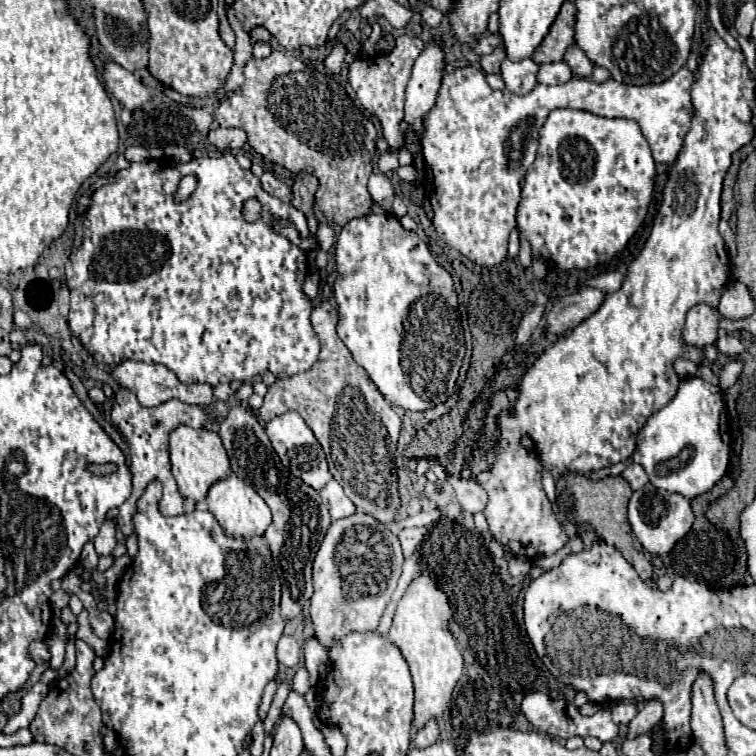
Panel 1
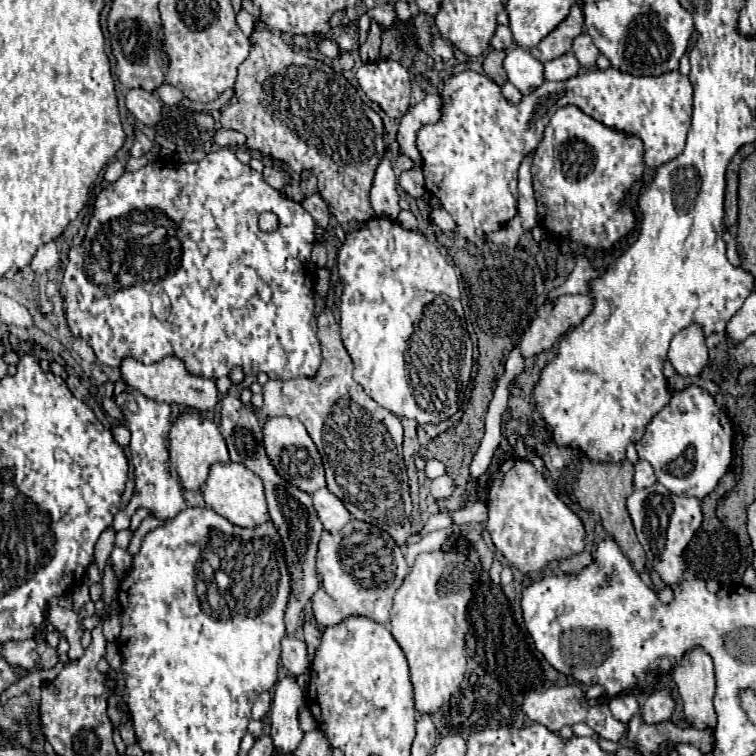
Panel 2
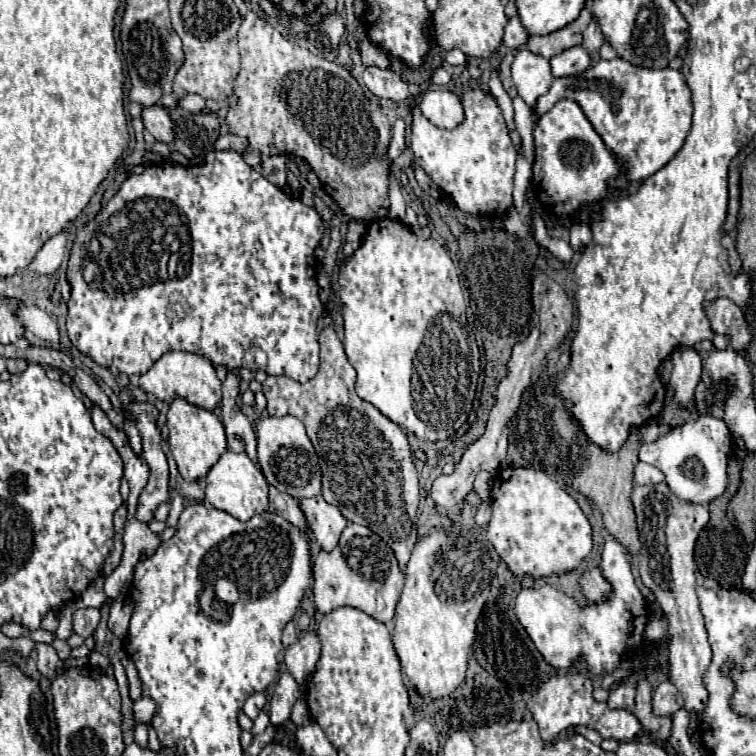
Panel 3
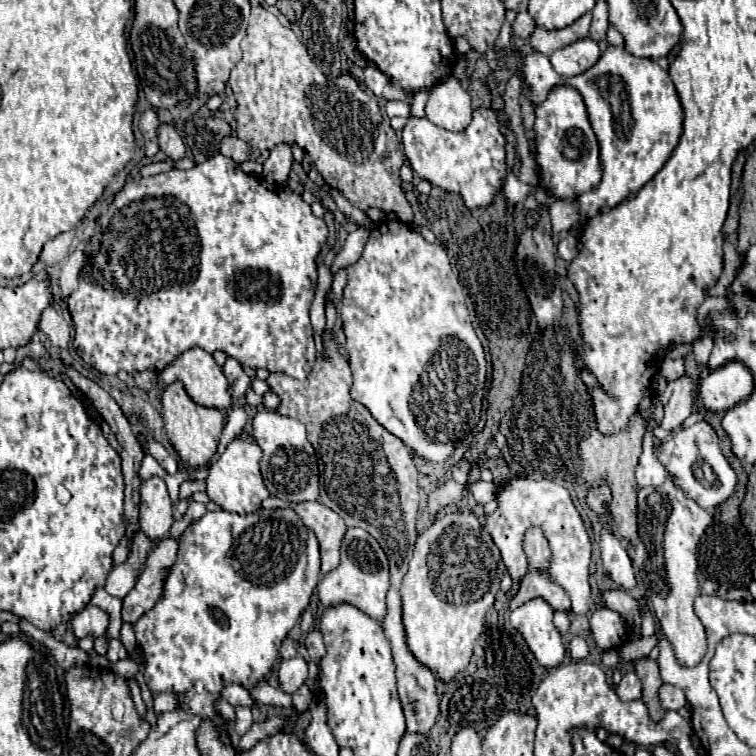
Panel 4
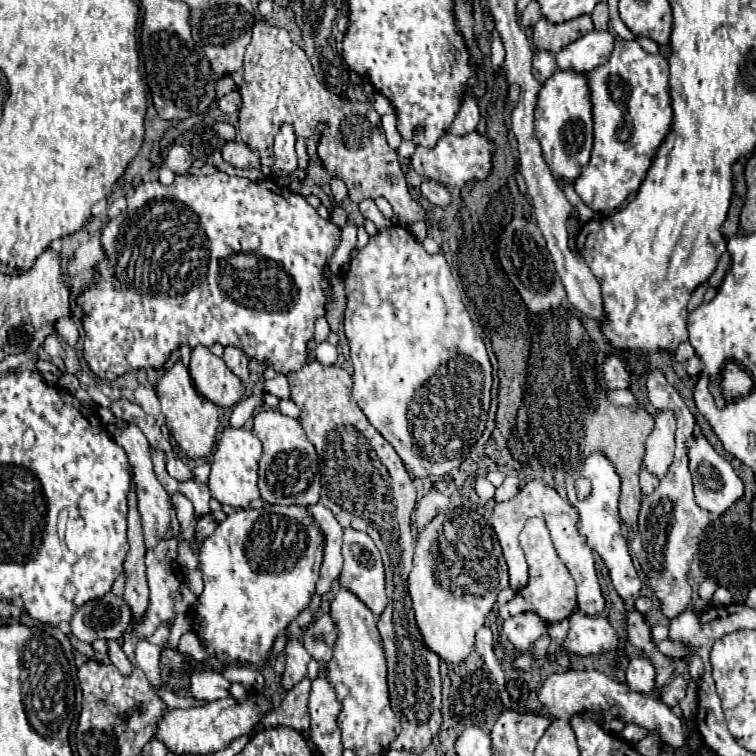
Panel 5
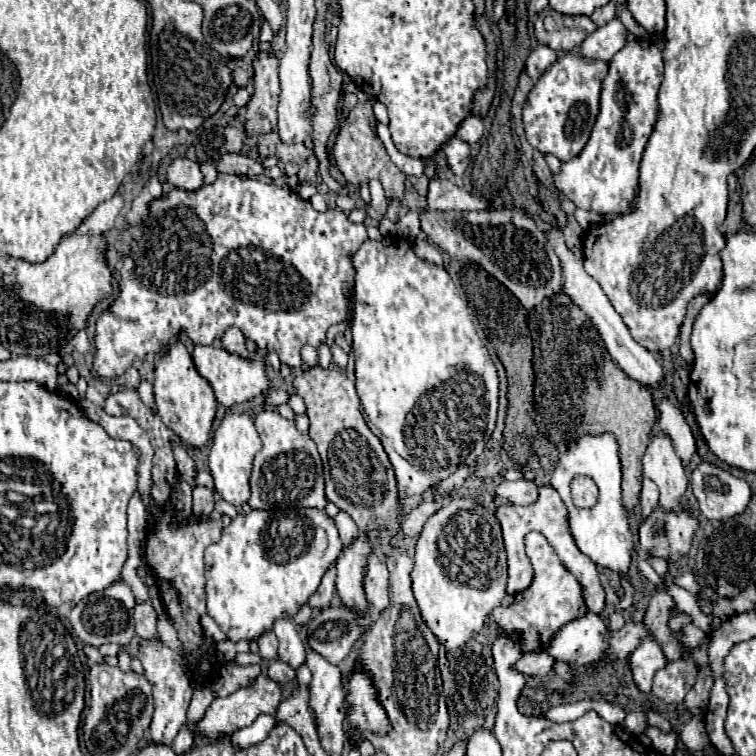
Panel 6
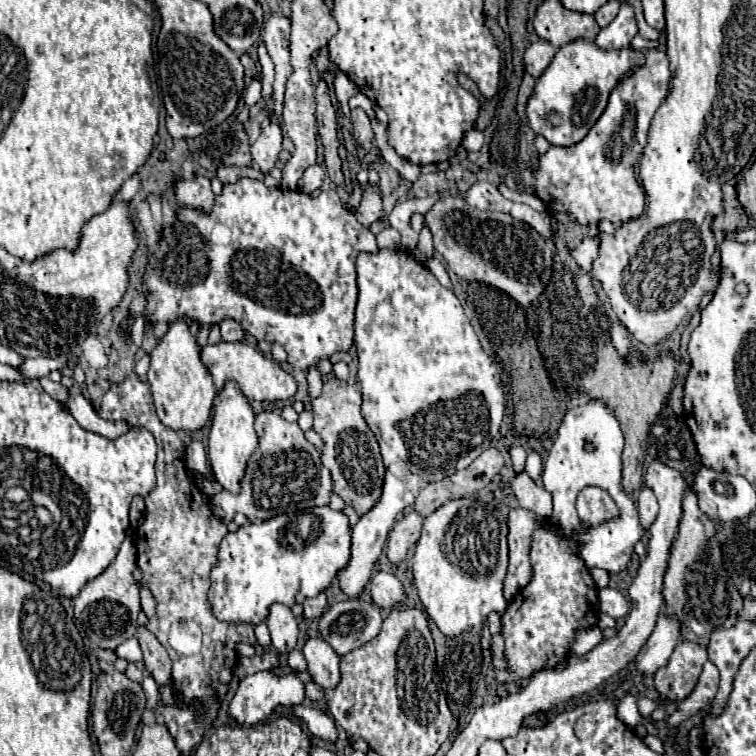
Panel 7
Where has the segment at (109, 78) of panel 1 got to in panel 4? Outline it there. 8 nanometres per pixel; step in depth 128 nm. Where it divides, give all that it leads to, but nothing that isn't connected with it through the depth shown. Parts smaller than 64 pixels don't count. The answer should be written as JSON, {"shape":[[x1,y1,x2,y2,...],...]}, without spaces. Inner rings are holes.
{"shape":[[160,124,160,128,158,128,158,142,160,142,160,150,164,150,164,154,170,160,180,162,180,160,186,158,186,146,184,146,182,138,178,136,178,132,174,130,174,126]]}

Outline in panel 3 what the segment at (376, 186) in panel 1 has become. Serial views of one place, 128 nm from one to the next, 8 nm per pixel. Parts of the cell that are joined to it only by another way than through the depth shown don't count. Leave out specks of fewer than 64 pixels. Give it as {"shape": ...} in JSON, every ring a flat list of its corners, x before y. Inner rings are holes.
{"shape":[[398,118,396,124,392,126,392,142,390,142,390,150,388,150,388,158,394,160,400,156,404,148,404,120]]}

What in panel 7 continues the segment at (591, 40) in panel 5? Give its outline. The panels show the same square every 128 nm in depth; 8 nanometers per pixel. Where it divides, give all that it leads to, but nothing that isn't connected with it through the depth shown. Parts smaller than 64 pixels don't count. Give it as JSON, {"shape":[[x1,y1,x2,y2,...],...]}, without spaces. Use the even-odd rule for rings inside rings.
{"shape":[[622,2,618,16,614,18,612,24,600,30,596,36,596,44,604,50,614,50,614,48,624,48,630,46,632,38,638,34,638,24,634,16,634,8,630,2]]}

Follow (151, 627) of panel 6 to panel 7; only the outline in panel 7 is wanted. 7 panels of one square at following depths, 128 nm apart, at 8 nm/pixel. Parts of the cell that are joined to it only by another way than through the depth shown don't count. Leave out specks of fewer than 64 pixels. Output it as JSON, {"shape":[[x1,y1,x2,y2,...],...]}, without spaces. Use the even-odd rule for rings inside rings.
{"shape":[[138,628,138,640,144,652,144,666,160,686,168,686,172,674,172,660,166,648,146,628]]}

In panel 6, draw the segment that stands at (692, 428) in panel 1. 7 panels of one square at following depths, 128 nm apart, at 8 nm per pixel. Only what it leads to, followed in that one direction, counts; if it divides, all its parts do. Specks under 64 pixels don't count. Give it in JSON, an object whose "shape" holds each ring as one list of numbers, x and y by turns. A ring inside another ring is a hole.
{"shape":[[700,462,692,472,692,492,700,512,708,520,734,518,742,514,750,502,750,486,746,480,706,462]]}

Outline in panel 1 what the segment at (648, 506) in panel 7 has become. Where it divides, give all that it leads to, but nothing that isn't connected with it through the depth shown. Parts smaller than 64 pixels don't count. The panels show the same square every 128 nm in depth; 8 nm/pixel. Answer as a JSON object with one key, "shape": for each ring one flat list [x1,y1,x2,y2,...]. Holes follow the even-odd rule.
{"shape":[[640,464,628,466,628,468,622,472,622,476,630,482,632,490,640,490,644,484,648,484,648,474,644,472,644,468,642,468]]}

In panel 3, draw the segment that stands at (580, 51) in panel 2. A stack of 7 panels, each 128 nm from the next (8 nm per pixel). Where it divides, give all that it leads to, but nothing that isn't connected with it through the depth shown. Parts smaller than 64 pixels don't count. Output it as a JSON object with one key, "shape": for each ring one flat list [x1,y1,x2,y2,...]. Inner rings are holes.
{"shape":[[592,20,592,22,588,24,588,28,584,30,584,42,582,42,582,46,588,48,590,54,598,54,602,42,604,42,604,34,602,34,602,30,600,30,600,24,598,24,596,20]]}

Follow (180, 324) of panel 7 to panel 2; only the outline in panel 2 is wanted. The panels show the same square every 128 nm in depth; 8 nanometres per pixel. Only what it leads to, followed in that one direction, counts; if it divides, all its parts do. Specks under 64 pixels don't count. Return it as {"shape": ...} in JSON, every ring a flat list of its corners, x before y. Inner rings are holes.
{"shape":[[182,412,170,428,170,464,176,468,178,478,186,490,200,490,208,478,214,462,228,462,228,450,220,428,202,414]]}

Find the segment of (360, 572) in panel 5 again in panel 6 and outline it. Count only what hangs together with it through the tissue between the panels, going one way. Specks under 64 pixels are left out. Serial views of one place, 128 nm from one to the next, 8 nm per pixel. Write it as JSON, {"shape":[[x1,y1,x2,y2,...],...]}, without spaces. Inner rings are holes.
{"shape":[[338,512,338,516,334,518,336,520,336,526,340,530,340,538,344,542,344,546,348,546,352,542,354,536,358,536,358,526,356,522,346,514,346,512],[374,554,368,558,364,590,366,590,368,602,374,606,376,612,382,612,384,608,388,608,388,568]]}

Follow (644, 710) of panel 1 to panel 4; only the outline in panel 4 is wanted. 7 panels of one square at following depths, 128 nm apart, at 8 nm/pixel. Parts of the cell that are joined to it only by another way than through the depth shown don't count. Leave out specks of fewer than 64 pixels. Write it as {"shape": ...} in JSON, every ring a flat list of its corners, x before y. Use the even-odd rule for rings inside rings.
{"shape":[[664,684,664,688,660,688,660,704,664,710,680,710,686,704,686,696,680,688]]}

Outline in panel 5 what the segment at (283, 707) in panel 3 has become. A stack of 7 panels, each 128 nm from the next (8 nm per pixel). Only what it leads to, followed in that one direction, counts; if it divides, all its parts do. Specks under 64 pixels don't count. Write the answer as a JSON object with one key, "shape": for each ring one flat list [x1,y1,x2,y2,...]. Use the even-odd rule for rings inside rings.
{"shape":[[286,632,286,670,282,674,282,686,286,690,290,690,296,682,300,682,306,676,306,664,312,660,312,656,308,656,306,648,302,646,302,642,292,636,290,632]]}

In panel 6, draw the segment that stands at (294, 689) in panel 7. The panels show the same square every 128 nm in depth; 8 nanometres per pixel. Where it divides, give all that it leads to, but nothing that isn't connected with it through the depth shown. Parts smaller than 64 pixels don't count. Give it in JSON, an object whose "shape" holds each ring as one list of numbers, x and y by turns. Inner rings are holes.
{"shape":[[258,676,254,682,236,690,234,694,230,694,226,698,216,698,212,702,212,706,206,710,206,716,198,722,196,732,204,734,204,736,210,736,210,738,230,736,236,730,250,726,260,714,274,714,280,702,282,702,282,690,280,690,278,682,274,682,266,676]]}

